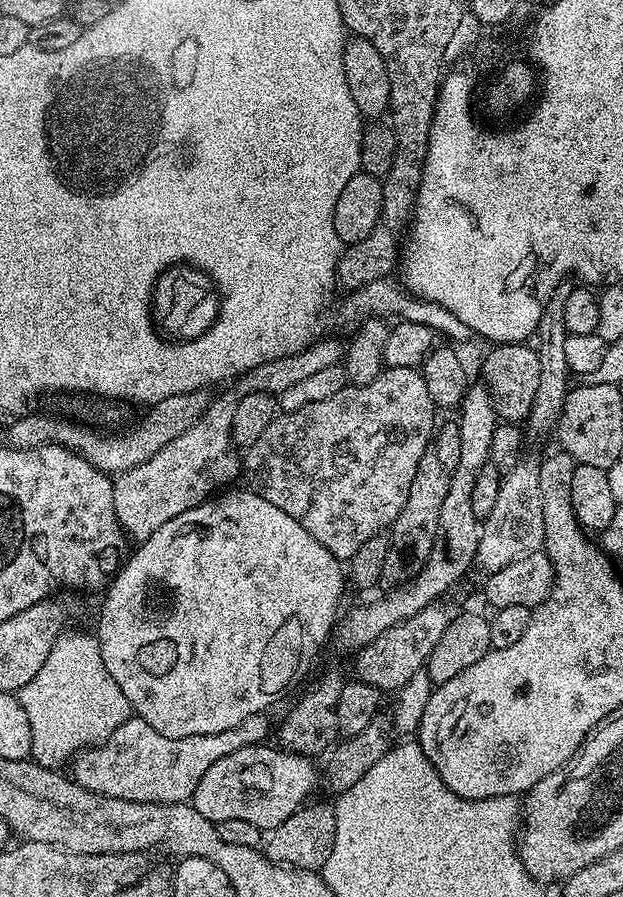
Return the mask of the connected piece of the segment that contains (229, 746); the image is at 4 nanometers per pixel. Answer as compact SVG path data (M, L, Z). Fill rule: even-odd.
M263 712L250 714L250 718L246 718L238 726L230 726L230 730L186 738L166 738L145 720L129 718L99 747L89 746L79 753L71 761L70 776L86 790L110 798L147 804L183 804L191 801L195 788L202 782L202 776L214 762L225 758L226 754L242 750L243 747L265 743L268 718Z

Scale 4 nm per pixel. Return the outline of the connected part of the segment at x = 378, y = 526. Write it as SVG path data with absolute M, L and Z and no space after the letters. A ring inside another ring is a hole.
M385 368L378 378L374 378L374 382L343 388L338 390L338 394L334 394L334 398L326 398L322 402L310 402L293 412L281 411L270 422L270 426L262 430L262 438L258 438L258 442L251 444L243 453L243 479L248 479L247 487L254 494L266 498L266 502L278 506L278 510L286 510L286 514L290 514L290 518L294 518L294 522L298 522L298 526L306 530L306 534L318 538L318 542L322 542L322 546L326 546L326 550L330 550L330 554L334 554L337 560L351 561L352 556L358 554L362 542L370 542L370 538L381 535L398 518L402 506L406 506L406 494L410 490L410 482L414 482L418 462L422 462L422 454L429 451L430 441L434 435L432 412L434 412L433 402L429 391L426 390L426 382L417 369Z

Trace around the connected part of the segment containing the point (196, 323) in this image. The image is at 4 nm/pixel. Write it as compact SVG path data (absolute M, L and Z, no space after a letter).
M190 264L168 268L156 279L156 285L152 287L154 323L165 337L171 338L173 341L193 340L206 334L206 330L210 330L218 313L220 313L220 293L216 291L216 285L212 283L212 279L205 272L200 268L193 268Z

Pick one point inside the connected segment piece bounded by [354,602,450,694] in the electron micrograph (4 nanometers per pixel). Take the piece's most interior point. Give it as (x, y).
(397, 654)

